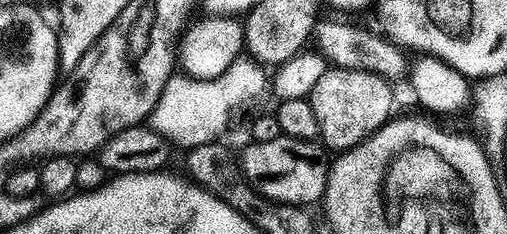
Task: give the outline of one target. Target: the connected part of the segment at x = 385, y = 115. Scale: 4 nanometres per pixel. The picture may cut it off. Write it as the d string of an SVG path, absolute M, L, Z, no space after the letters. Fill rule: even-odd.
M328 67L310 96L318 137L335 151L353 149L373 137L393 120L392 89L388 81L374 73Z

